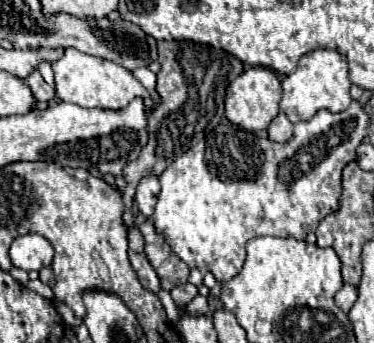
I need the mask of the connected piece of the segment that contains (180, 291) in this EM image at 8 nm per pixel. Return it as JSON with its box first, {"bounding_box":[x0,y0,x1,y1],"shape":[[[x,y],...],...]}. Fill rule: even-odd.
{"bounding_box":[172,284,198,314],"shape":[[[180,284],[180,286],[176,286],[172,292],[172,298],[174,298],[174,302],[178,304],[178,308],[180,308],[180,314],[184,312],[184,306],[198,294],[198,288],[194,286],[194,284]]]}

